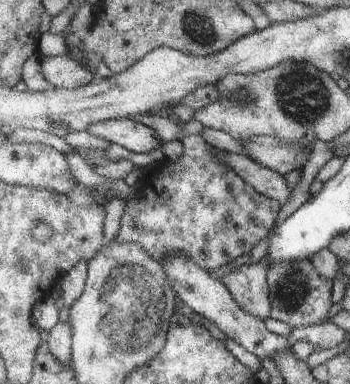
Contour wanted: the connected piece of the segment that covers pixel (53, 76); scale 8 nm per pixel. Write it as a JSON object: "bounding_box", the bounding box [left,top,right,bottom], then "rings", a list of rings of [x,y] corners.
{"bounding_box":[43,54,98,89],"rings":[[[70,54],[45,58],[43,73],[56,89],[77,89],[96,82],[98,74],[70,57]]]}

